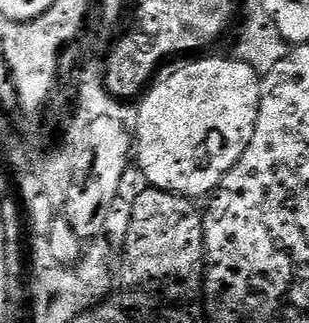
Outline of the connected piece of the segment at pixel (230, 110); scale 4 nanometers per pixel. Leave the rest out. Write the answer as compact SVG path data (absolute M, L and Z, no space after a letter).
M232 57L197 59L194 63L185 63L178 71L163 76L146 93L145 100L137 111L135 167L145 176L146 184L186 197L208 196L216 192L235 161L243 157L243 149L251 145L259 113L261 81L262 76L251 69L251 65L243 65Z

